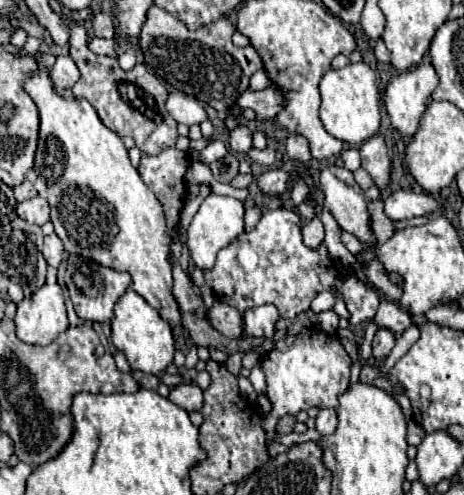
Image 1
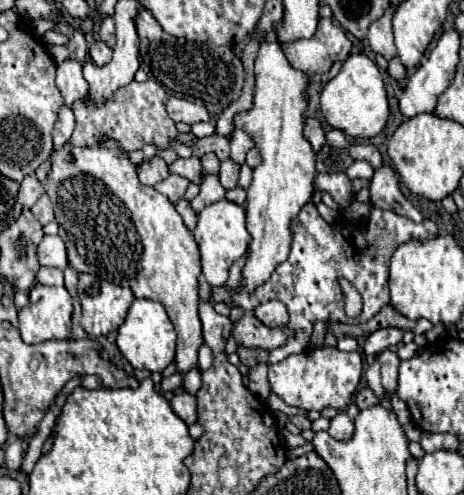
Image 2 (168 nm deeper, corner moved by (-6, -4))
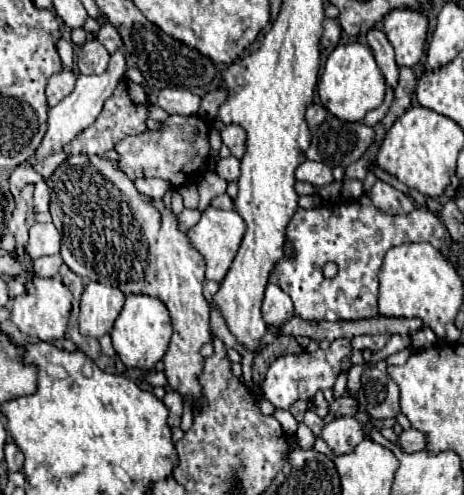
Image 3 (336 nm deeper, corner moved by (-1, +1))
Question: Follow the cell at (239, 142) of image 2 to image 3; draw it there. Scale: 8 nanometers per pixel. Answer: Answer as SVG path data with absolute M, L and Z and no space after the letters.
M234 155L220 159L216 165L216 173L226 181L236 181L240 177L240 161Z

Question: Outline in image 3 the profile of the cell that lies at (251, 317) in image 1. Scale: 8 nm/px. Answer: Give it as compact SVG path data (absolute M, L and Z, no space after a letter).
M266 285L262 317L268 325L284 325L286 321L290 321L290 317L294 317L292 301L278 285Z

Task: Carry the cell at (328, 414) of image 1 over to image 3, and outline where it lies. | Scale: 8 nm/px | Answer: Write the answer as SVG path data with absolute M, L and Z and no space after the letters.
M334 417L326 421L326 427L322 431L322 439L328 443L328 447L340 455L340 453L350 453L358 441L362 441L366 435L356 421L356 417Z

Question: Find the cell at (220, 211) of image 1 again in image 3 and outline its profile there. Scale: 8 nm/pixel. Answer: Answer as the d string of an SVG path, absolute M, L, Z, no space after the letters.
M212 205L206 207L200 221L188 229L188 237L190 237L192 245L202 253L202 257L206 261L206 279L218 281L218 283L224 279L224 275L228 273L228 267L240 247L244 231L246 231L246 223L234 209L222 211L222 209L214 209Z

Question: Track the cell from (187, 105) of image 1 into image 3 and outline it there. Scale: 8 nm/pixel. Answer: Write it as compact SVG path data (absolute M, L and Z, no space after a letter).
M162 89L158 93L156 105L170 115L196 115L200 107L200 97L188 89Z

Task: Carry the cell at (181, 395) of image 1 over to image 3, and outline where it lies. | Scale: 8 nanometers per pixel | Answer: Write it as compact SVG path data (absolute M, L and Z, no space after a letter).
M170 389L162 401L164 401L164 405L166 405L168 411L170 411L168 425L170 425L170 427L178 427L178 425L180 425L180 417L182 417L182 395L180 395L178 391L172 391L172 389Z

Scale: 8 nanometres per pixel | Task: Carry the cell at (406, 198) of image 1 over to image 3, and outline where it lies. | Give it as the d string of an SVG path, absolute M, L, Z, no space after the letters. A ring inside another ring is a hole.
M368 195L358 201L340 207L298 207L288 223L286 237L292 245L292 253L286 253L276 269L270 273L270 283L278 285L290 295L294 313L302 319L324 319L324 321L350 321L378 315L378 273L384 255L390 247L403 243L430 243L436 249L444 249L446 227L428 209L414 209L408 215L386 215L378 211ZM334 261L338 275L326 279L322 267ZM284 269L284 273L282 273Z

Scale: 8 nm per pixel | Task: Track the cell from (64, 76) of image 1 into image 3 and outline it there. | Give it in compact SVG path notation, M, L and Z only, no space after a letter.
M62 69L58 73L54 73L48 81L48 89L46 89L46 97L48 97L48 107L54 107L56 103L60 103L66 95L70 95L74 91L76 85L76 75L70 69Z

